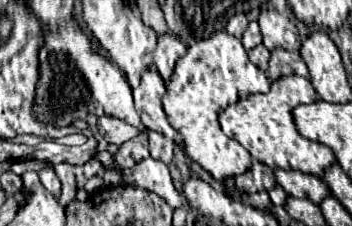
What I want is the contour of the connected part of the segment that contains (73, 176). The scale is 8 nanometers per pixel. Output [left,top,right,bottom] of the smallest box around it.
[54,159,102,207]

